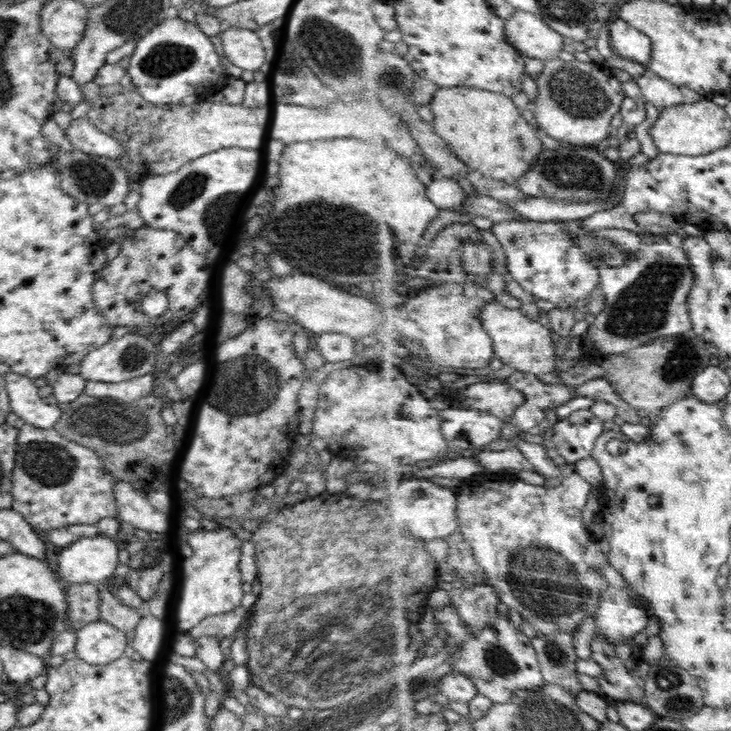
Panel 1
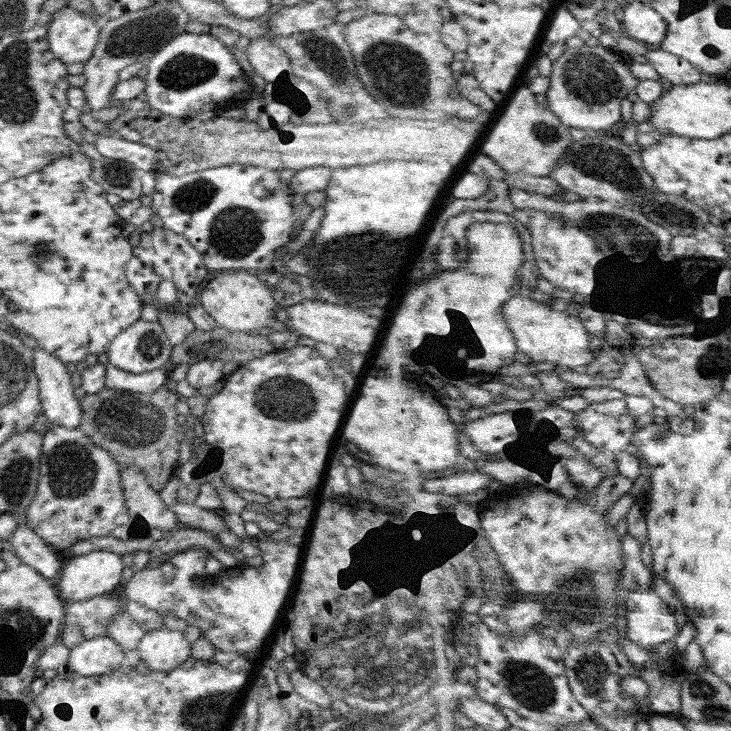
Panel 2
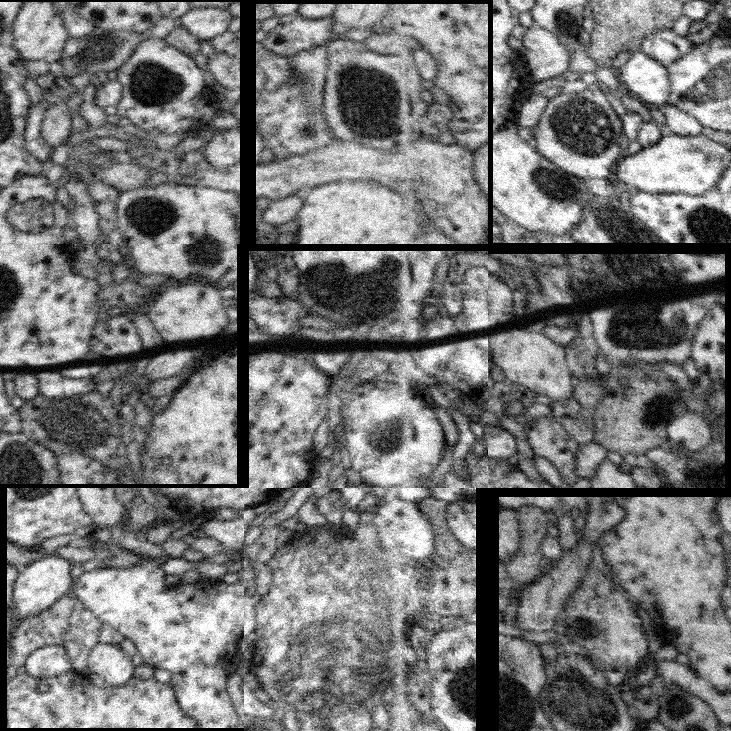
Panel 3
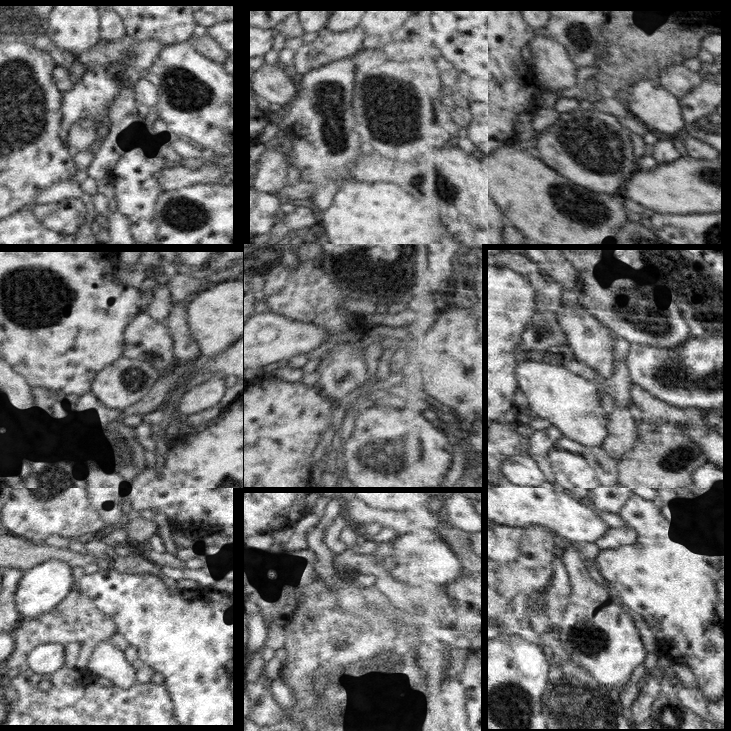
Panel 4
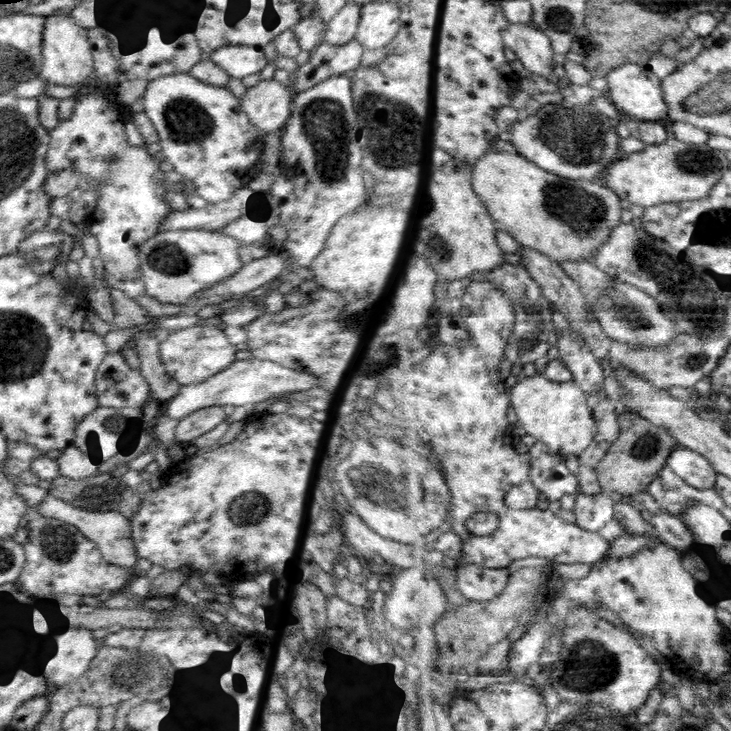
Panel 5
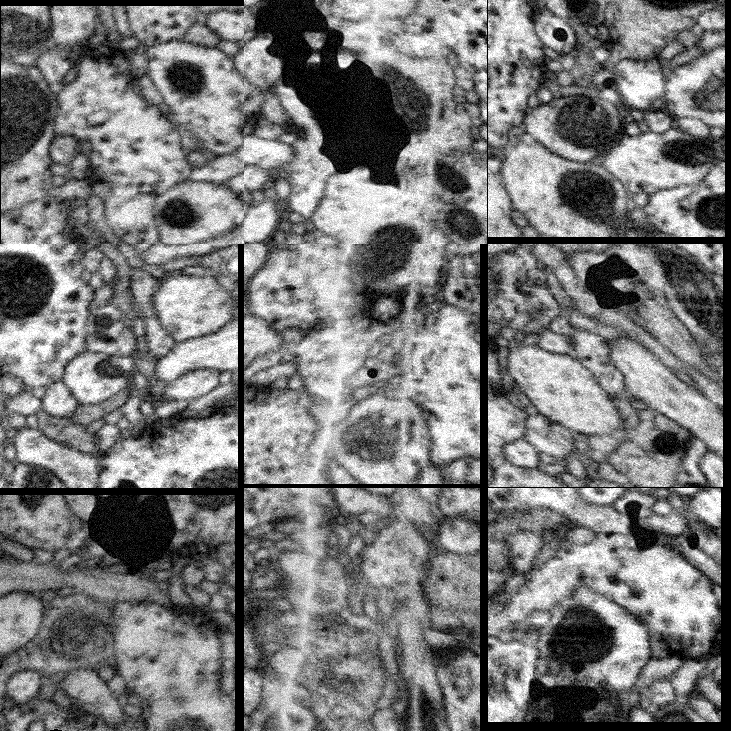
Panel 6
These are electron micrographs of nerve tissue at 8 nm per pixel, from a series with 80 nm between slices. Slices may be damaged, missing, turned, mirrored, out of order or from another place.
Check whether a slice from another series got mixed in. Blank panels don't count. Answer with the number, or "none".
none

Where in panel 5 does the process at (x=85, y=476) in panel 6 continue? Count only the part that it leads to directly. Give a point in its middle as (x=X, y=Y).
(x=111, y=531)

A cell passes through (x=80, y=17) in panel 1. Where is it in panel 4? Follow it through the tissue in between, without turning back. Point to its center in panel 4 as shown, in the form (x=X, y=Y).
(x=75, y=25)

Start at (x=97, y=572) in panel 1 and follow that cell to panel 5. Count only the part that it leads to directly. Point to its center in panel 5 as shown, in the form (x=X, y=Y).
(x=65, y=654)

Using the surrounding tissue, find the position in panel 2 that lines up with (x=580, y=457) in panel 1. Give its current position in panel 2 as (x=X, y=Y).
(x=619, y=450)

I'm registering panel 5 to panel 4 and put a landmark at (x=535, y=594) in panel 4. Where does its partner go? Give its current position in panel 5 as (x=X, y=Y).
(x=528, y=634)

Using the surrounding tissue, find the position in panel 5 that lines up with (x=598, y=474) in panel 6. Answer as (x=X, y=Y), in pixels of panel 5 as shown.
(x=585, y=495)

